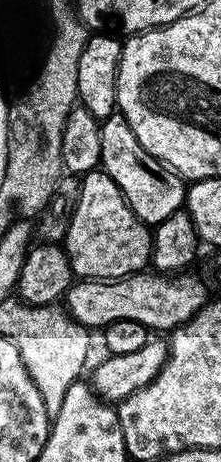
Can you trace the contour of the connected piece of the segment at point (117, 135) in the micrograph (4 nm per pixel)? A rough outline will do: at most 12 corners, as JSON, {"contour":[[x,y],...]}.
{"contour":[[126,118],[100,126],[100,168],[143,224],[186,204],[186,181],[134,138]]}

